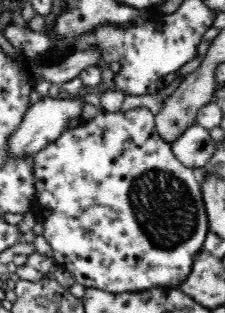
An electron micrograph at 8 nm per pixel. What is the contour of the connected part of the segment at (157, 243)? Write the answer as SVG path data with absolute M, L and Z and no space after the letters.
M145 107L125 112L98 112L89 122L82 122L74 128L68 128L56 141L33 155L35 199L46 209L46 216L37 217L44 227L44 240L52 247L60 267L73 273L75 281L85 288L101 289L110 293L135 292L153 287L178 288L192 271L194 255L203 250L206 235L209 233L207 212L202 196L202 185L194 177L194 168L188 168L174 156L170 142L162 140L156 130L155 115Z

